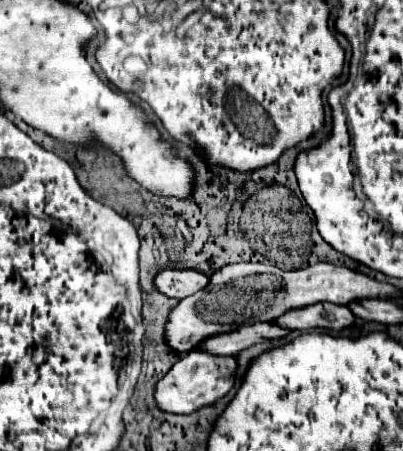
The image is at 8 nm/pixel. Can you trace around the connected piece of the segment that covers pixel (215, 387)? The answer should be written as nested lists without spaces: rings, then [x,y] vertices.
[[[189,352],[157,382],[155,400],[159,408],[165,412],[191,414],[223,398],[235,384],[235,370],[237,370],[235,356],[209,356],[205,352]]]

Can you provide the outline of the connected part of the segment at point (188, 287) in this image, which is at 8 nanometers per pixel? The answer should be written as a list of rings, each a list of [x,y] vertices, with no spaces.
[[[163,270],[157,274],[155,284],[165,296],[183,300],[185,296],[193,296],[205,288],[205,284],[209,284],[209,276],[197,270]]]

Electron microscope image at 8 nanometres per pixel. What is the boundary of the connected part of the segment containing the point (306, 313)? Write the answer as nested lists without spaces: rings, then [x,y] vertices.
[[[313,304],[309,308],[301,308],[295,312],[287,312],[281,316],[275,324],[281,328],[291,328],[291,330],[333,330],[341,332],[345,328],[351,328],[355,324],[353,312],[349,312],[347,306],[337,306],[337,304]]]

